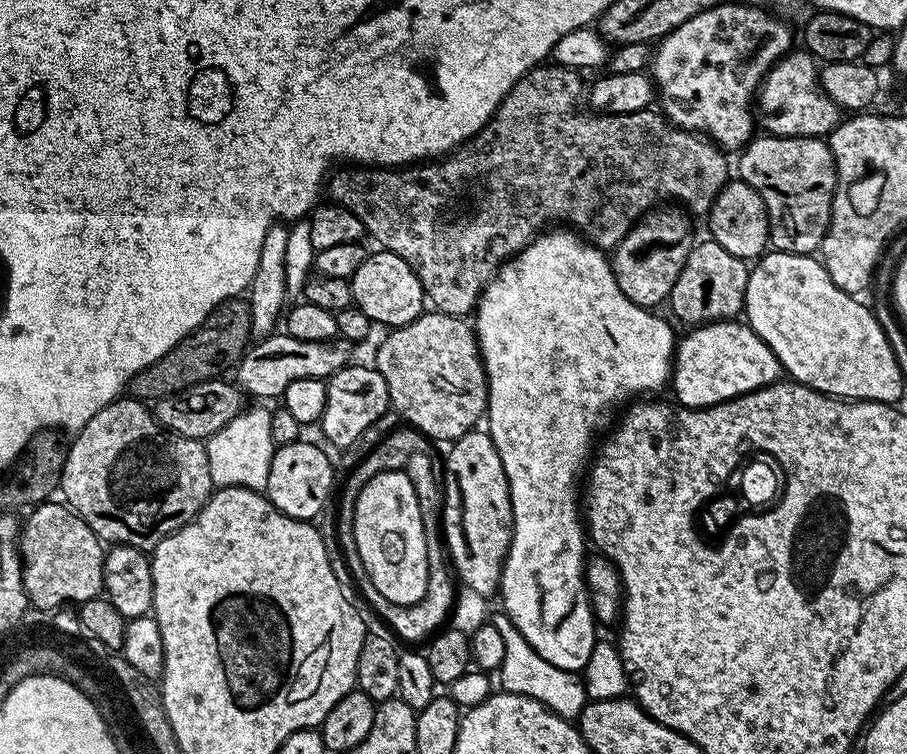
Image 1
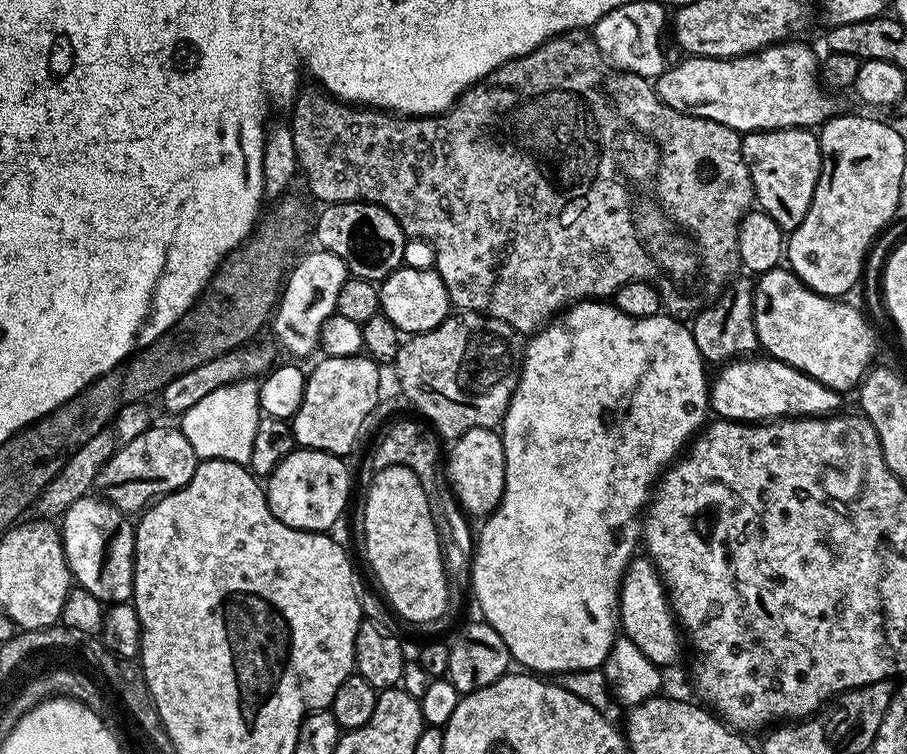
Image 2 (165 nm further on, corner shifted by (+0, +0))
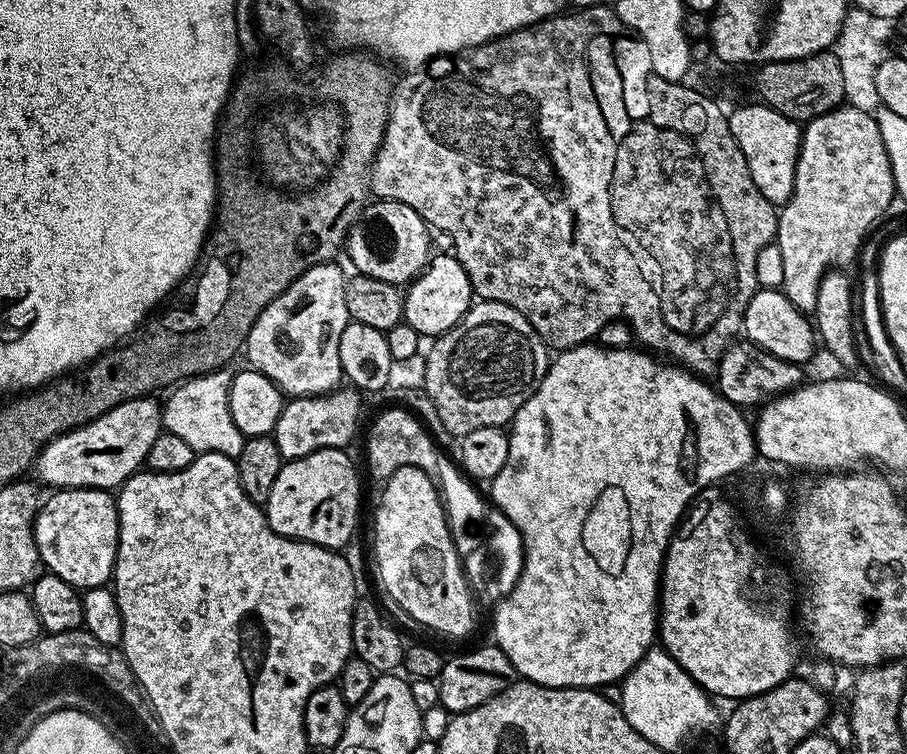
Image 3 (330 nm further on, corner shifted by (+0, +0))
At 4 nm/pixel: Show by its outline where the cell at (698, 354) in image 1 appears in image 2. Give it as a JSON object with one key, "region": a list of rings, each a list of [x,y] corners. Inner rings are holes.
{"region":[[[737,358],[721,367],[720,372],[710,384],[710,408],[719,419],[729,422],[771,422],[781,418],[799,418],[801,416],[826,416],[837,411],[842,400],[841,393],[828,388],[822,382],[810,378],[805,372],[799,372],[781,360],[763,358]]]}

